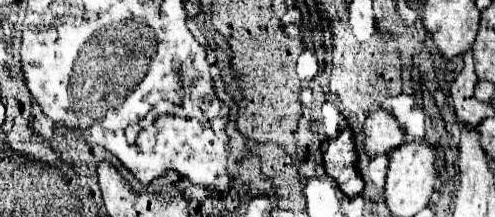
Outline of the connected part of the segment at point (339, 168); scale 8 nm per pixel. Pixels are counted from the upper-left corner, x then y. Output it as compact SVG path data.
M344 128L336 138L324 140L322 152L326 172L338 182L340 190L350 198L358 196L364 188L364 180L356 168L358 152L354 146L354 132L350 128Z

